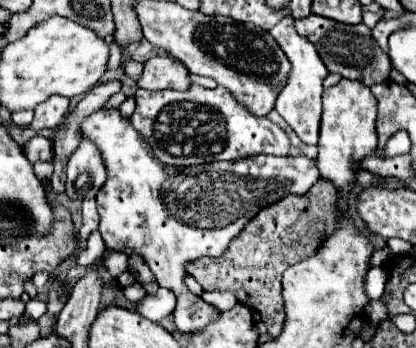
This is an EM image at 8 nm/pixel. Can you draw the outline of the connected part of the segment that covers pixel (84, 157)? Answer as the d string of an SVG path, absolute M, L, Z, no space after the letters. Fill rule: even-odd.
M82 141L80 147L72 153L72 157L68 161L66 193L70 197L94 197L104 181L106 181L106 169L104 169L104 163L102 163L98 147L94 143L90 143L90 141ZM82 173L88 173L90 179L92 179L92 187L88 191L84 191L84 193L74 189L74 181Z

